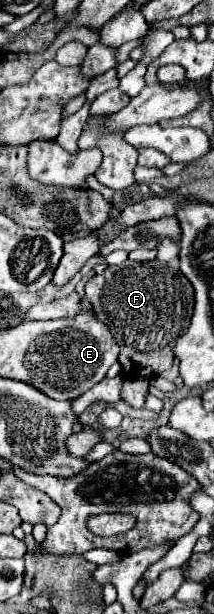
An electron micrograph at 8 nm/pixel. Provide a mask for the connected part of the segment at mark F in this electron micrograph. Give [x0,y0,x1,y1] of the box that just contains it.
[85,259,193,379]

